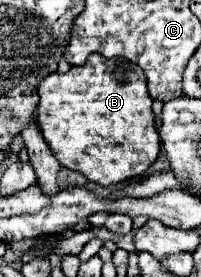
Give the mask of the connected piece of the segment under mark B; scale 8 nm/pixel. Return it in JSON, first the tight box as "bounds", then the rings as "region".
{"bounds":[34,54,160,186],"region":[[[92,54],[84,66],[72,66],[66,74],[50,74],[36,86],[36,90],[40,96],[34,114],[36,124],[52,154],[64,168],[76,170],[100,186],[112,186],[142,174],[158,158],[160,138],[154,128],[152,98],[146,88],[144,72],[136,64],[124,58],[108,60],[100,54]]]}

